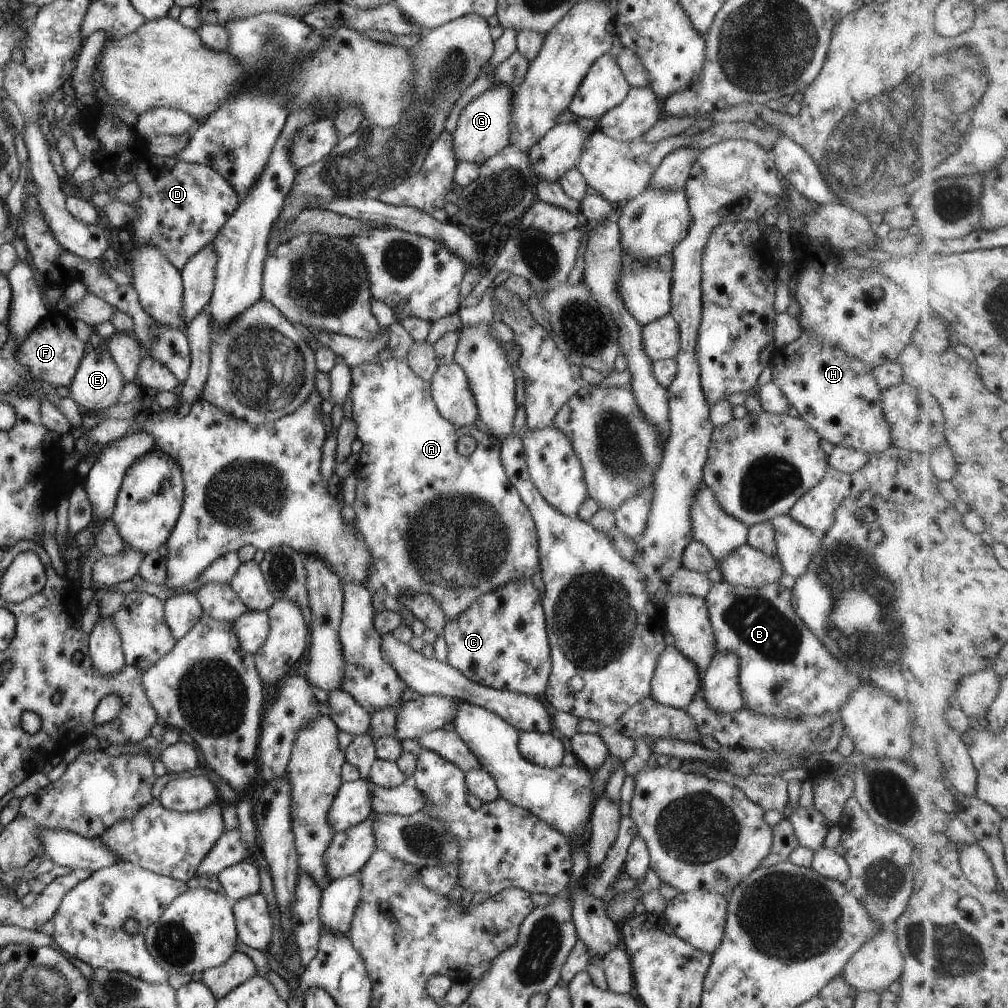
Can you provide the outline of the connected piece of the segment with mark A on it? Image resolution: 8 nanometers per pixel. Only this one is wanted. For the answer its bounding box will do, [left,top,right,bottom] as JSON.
[349,358,539,620]

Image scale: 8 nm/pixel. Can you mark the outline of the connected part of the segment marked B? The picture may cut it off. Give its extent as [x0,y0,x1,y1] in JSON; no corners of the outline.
[703,582,870,720]

